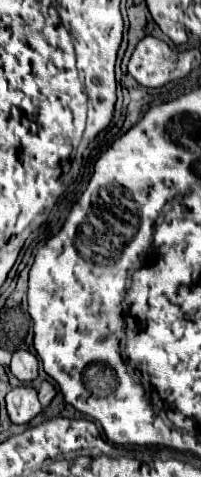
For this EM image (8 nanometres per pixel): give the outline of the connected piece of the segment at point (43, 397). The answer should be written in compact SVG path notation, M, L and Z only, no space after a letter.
M42 382L42 386L40 386L40 390L38 390L38 398L40 398L40 404L46 408L50 402L52 402L52 398L56 396L56 390L54 390L54 386L50 384L50 382Z

